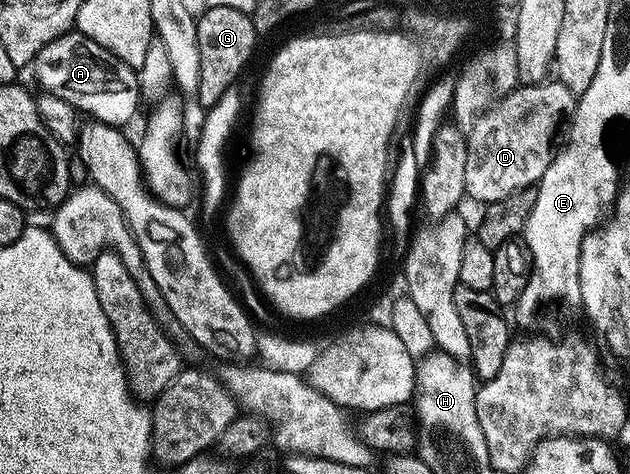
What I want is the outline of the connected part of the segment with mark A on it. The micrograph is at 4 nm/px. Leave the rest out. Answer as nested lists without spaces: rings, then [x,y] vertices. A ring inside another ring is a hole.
[[[73,29],[68,34],[58,37],[54,41],[50,41],[50,45],[43,47],[36,54],[34,70],[36,70],[36,79],[41,83],[43,90],[50,95],[56,95],[59,99],[65,99],[71,103],[77,112],[85,111],[88,117],[99,121],[102,118],[102,93],[104,93],[104,83],[112,83],[112,87],[120,87],[120,95],[140,95],[138,89],[138,81],[136,75],[130,75],[130,65],[125,63],[120,67],[114,67],[112,71],[108,71],[110,67],[110,59],[114,58],[114,53],[110,53],[106,49],[102,49],[102,45],[90,43],[85,35]]]

